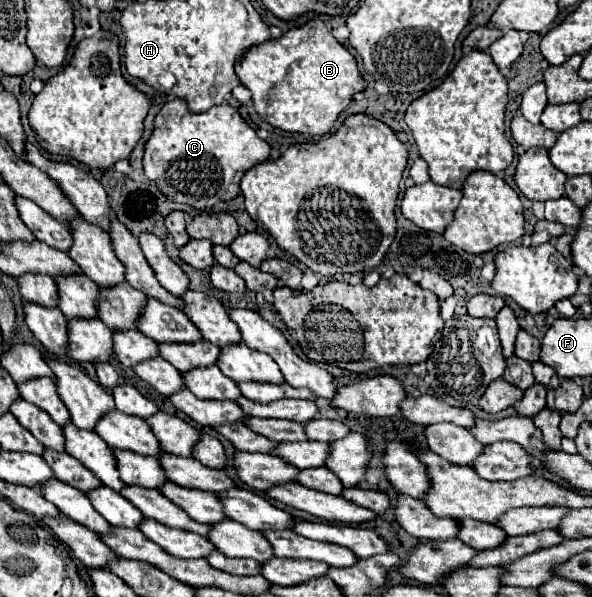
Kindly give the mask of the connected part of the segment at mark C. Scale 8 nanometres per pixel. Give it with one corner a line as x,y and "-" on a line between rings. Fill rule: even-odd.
174,98
162,106
162,110
154,118
154,130
148,142
144,144
144,174
148,180
158,184
158,190
174,200
188,206
194,206
198,210
212,208
216,202
228,202
236,198
240,190
240,178
244,172
270,158
270,146
264,142
254,128
246,124
246,120
240,116
240,112
230,104
218,104
210,108
208,112
190,112
186,102
180,98

